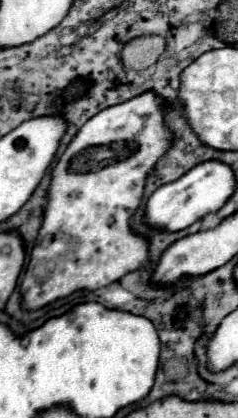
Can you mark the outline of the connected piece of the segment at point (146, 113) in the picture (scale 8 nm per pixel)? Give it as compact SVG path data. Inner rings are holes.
M143 93L131 101L107 107L91 117L71 139L57 165L51 171L51 183L45 197L43 221L35 247L31 251L31 265L37 265L41 259L51 259L55 269L51 277L43 283L37 283L33 273L27 271L21 285L21 307L25 311L37 311L57 299L69 297L75 291L95 291L99 287L111 285L121 279L125 273L147 265L147 241L139 235L133 235L129 229L129 219L141 203L141 193L145 187L147 173L171 147L171 133L163 123L161 103L155 93Z

